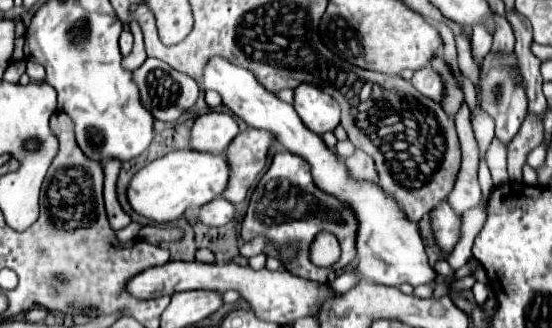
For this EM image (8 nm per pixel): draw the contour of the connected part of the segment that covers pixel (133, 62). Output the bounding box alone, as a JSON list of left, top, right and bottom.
[123,20,147,70]

